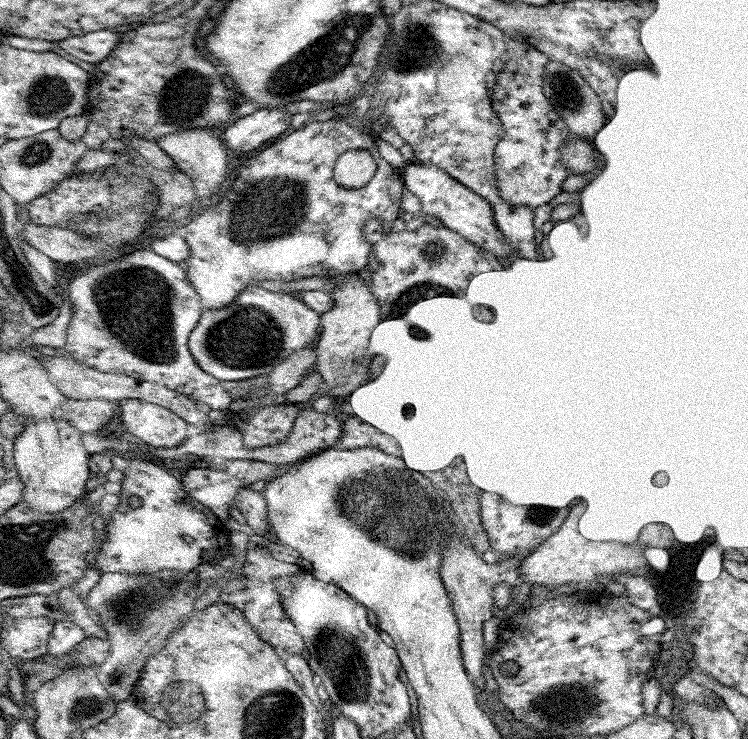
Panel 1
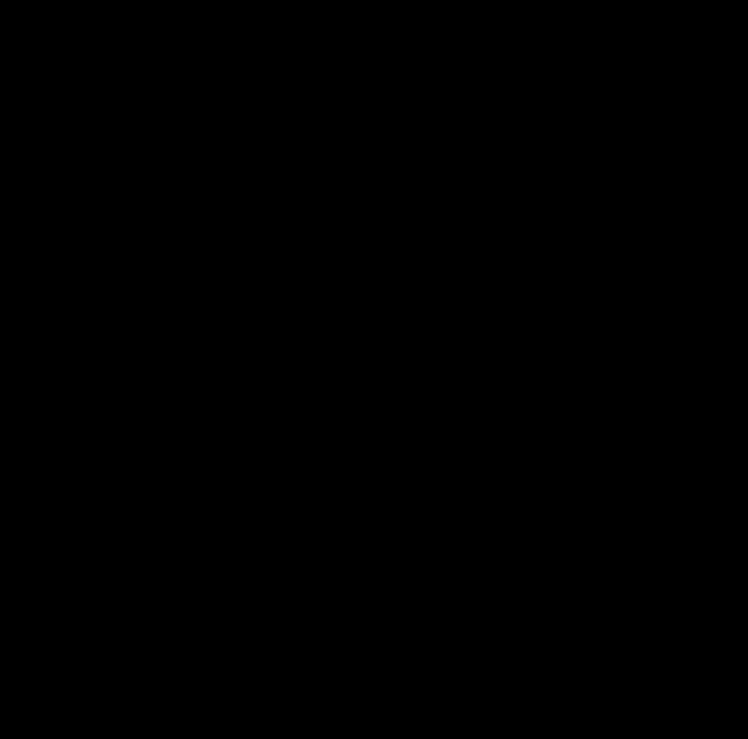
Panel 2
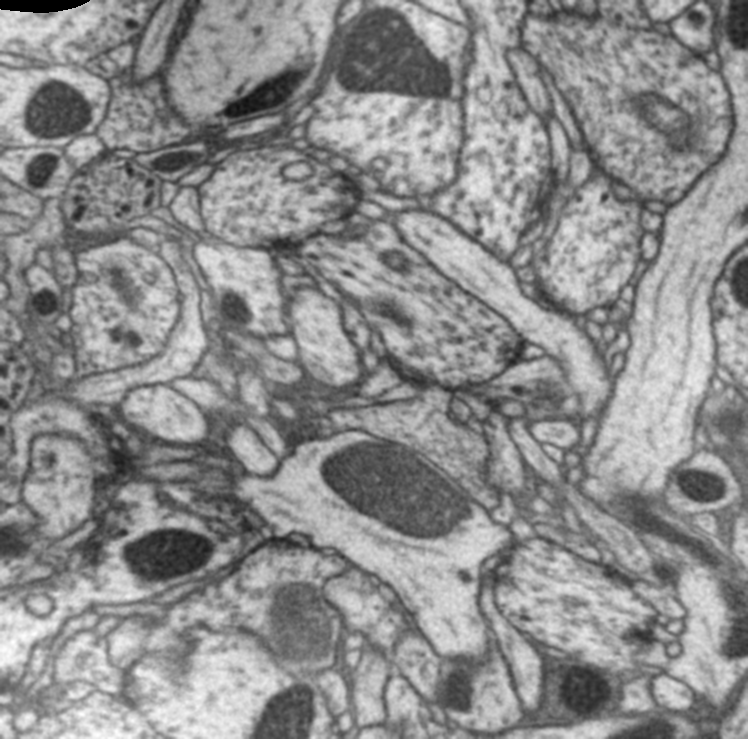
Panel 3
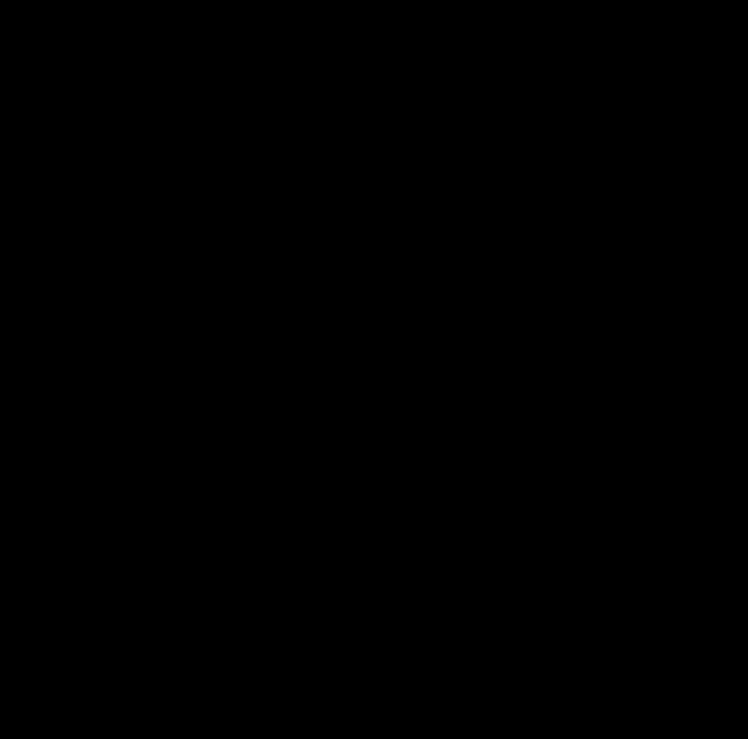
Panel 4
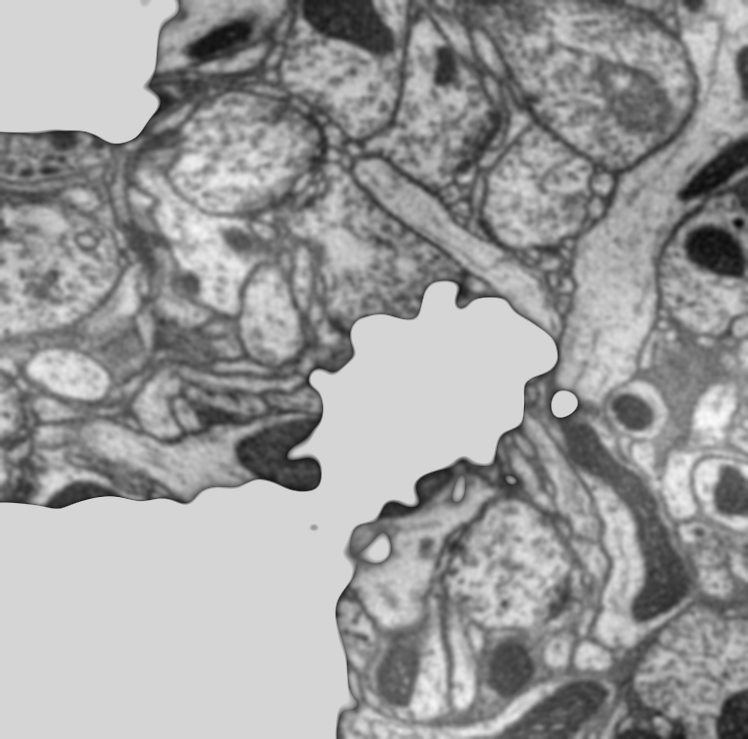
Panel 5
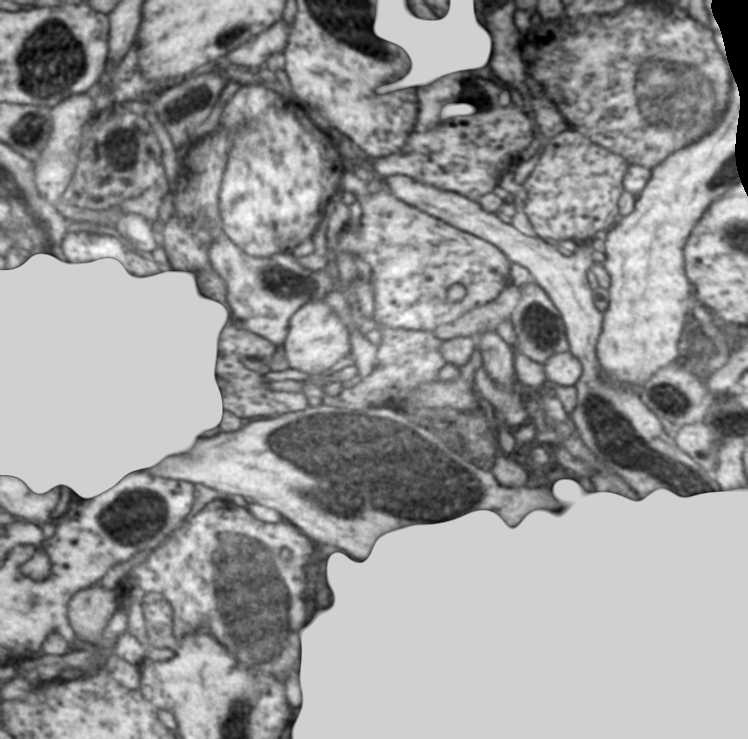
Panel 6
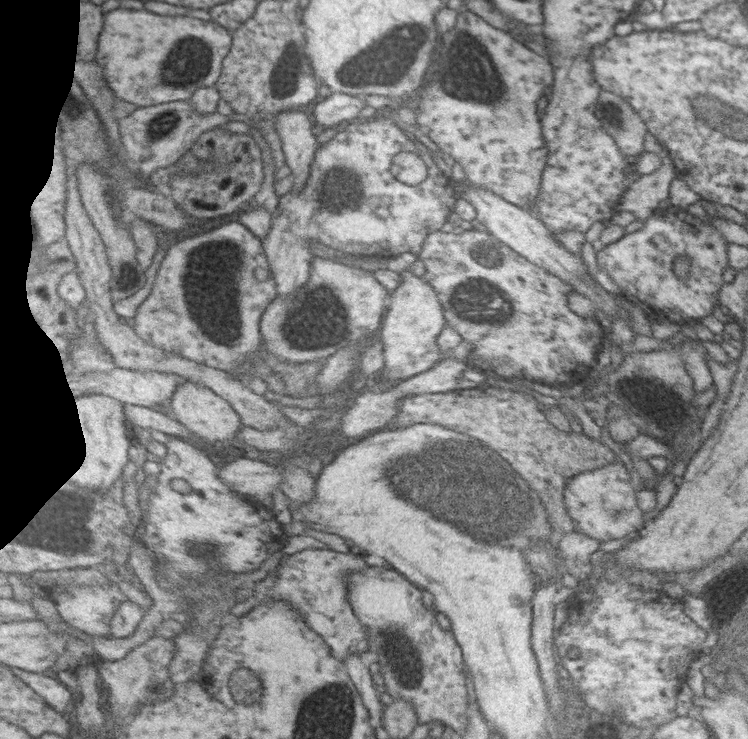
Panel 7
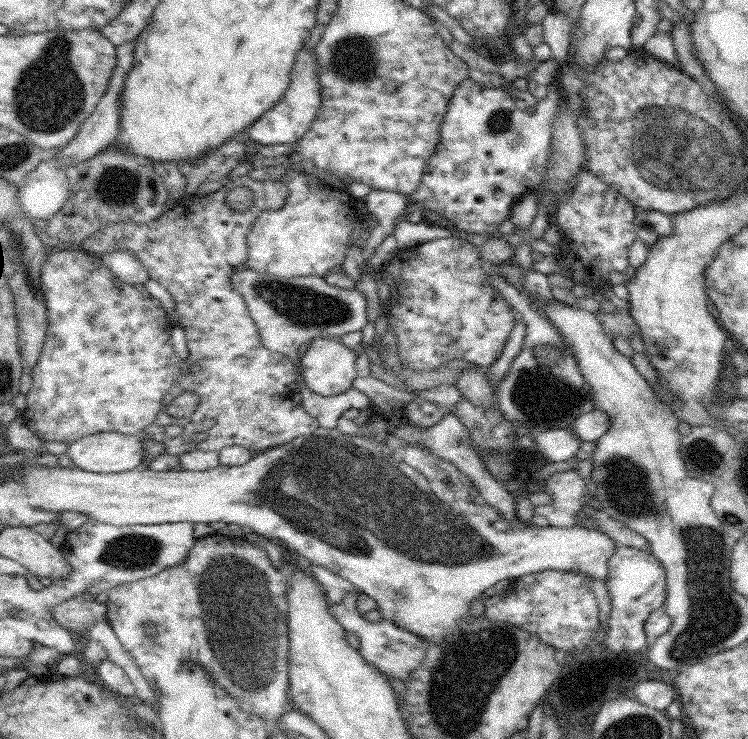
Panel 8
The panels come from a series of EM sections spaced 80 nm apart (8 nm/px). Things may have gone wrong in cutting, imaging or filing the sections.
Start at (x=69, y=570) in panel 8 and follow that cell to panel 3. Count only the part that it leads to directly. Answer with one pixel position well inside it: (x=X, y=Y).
(x=60, y=482)

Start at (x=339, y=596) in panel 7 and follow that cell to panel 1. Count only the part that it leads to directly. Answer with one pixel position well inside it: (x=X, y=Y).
(x=256, y=594)

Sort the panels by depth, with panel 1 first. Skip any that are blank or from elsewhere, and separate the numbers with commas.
1, 7, 3, 5, 6, 8

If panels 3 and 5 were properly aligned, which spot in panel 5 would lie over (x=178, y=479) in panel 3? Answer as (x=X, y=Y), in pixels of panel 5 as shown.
(x=83, y=437)

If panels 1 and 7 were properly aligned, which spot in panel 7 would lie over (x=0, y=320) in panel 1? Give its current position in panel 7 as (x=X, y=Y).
(x=88, y=286)

